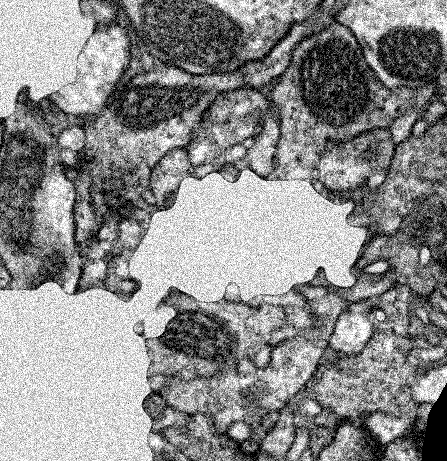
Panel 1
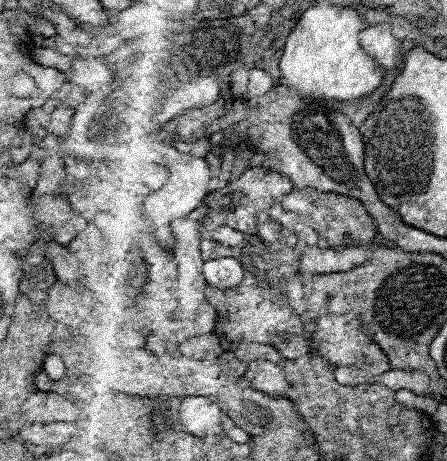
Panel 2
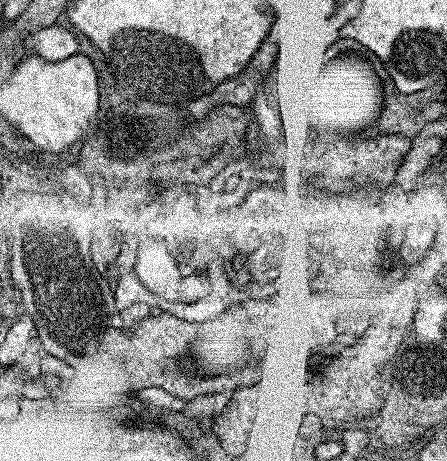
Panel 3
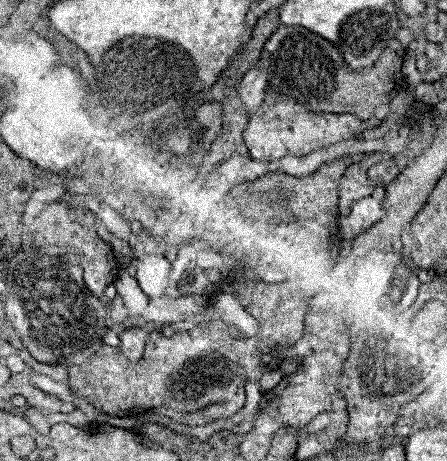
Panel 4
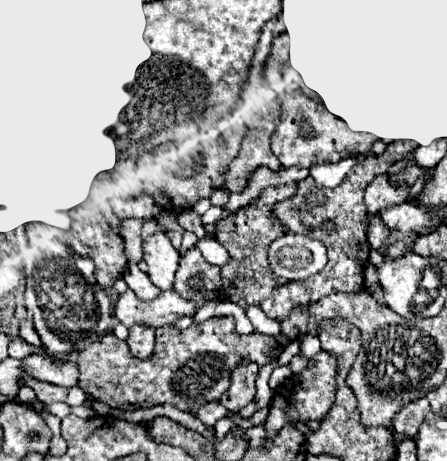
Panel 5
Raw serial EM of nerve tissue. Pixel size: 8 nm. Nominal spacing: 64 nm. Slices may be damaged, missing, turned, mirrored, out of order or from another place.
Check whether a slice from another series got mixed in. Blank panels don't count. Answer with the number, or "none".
none

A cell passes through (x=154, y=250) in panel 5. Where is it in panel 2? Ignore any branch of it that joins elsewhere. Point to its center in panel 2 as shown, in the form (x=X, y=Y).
(x=186, y=190)

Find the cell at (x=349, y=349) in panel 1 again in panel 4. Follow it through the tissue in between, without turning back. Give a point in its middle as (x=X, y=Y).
(x=383, y=285)

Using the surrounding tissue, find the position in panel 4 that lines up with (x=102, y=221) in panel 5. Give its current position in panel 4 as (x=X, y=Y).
(x=92, y=230)

